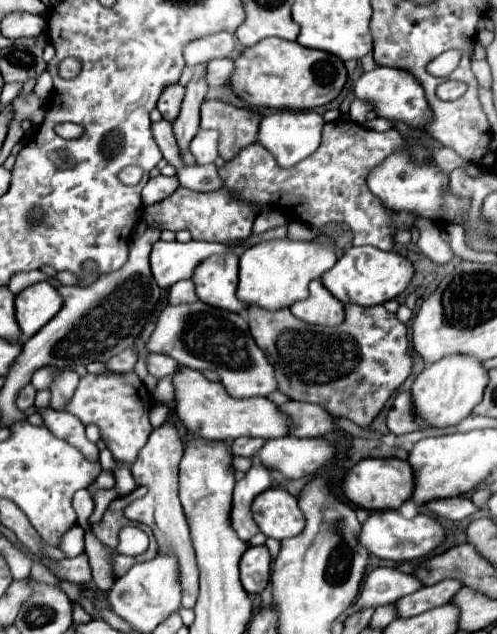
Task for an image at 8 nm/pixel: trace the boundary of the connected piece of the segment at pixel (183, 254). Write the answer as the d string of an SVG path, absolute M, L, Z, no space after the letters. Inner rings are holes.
M158 240L152 246L150 254L150 266L154 280L158 282L160 288L170 288L178 280L192 278L194 268L208 256L212 254L222 254L222 252L236 252L240 254L242 248L226 248L224 244L210 244L210 242L164 242Z

